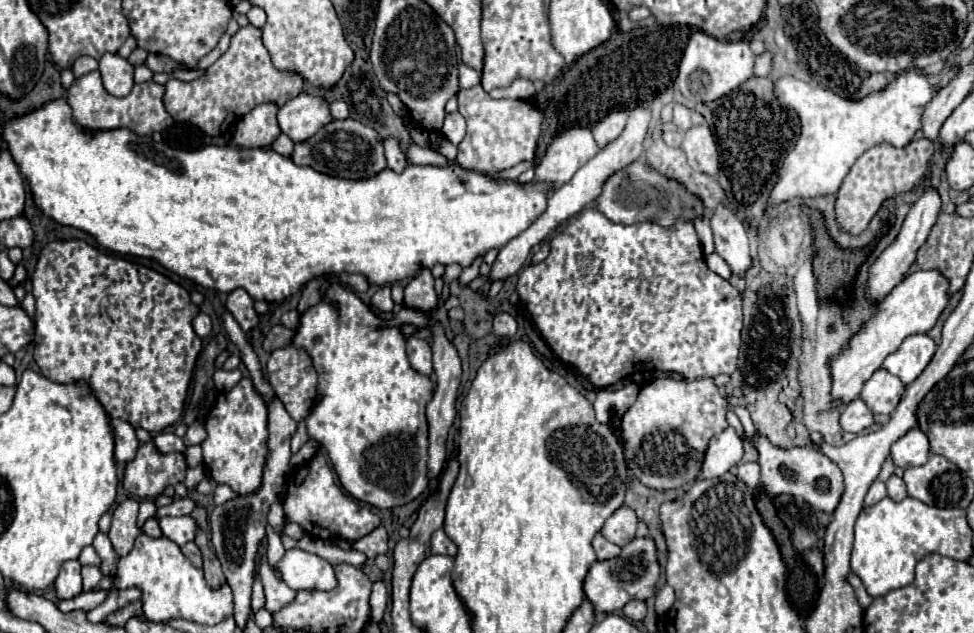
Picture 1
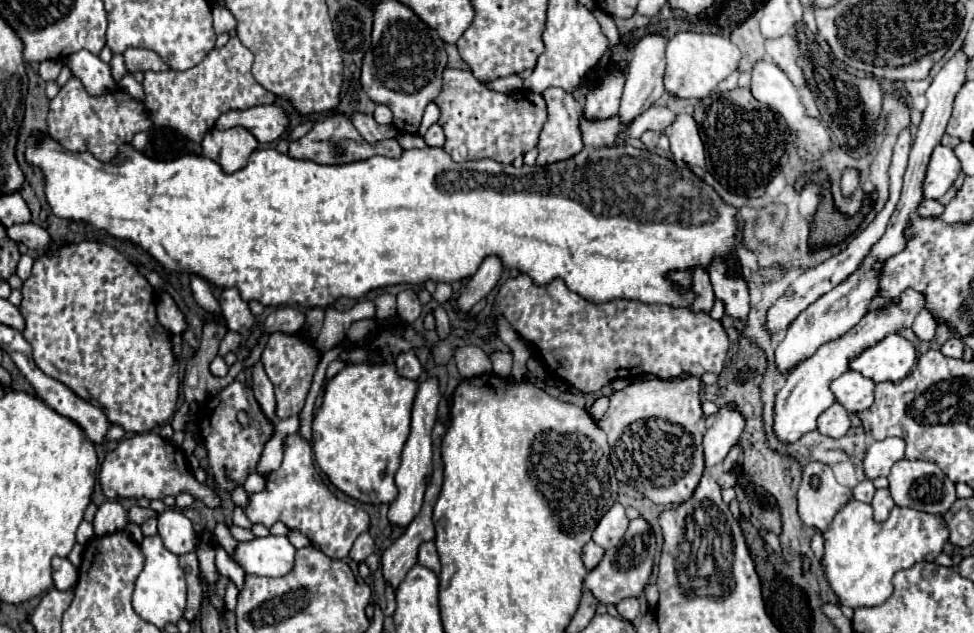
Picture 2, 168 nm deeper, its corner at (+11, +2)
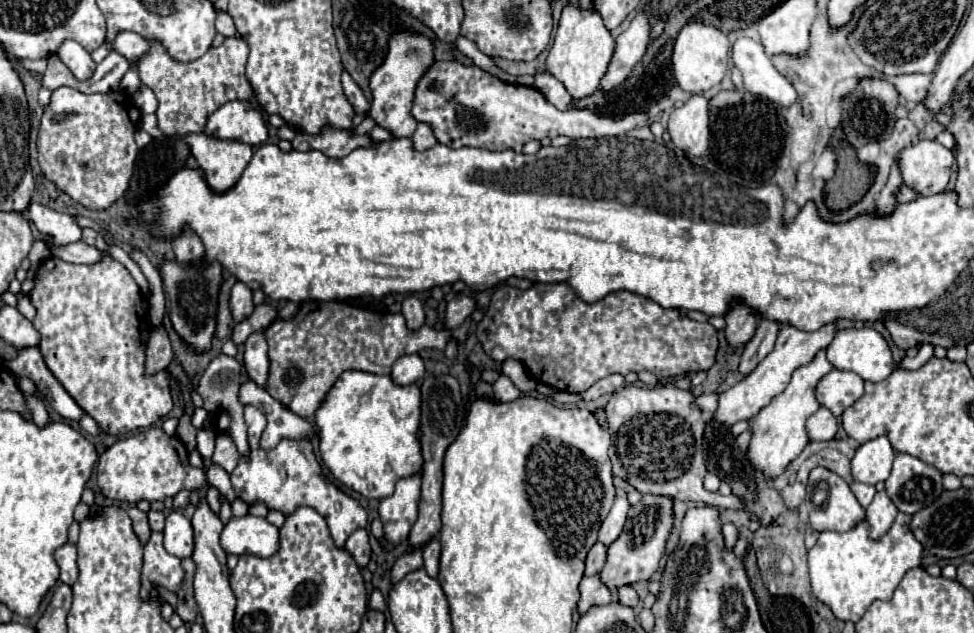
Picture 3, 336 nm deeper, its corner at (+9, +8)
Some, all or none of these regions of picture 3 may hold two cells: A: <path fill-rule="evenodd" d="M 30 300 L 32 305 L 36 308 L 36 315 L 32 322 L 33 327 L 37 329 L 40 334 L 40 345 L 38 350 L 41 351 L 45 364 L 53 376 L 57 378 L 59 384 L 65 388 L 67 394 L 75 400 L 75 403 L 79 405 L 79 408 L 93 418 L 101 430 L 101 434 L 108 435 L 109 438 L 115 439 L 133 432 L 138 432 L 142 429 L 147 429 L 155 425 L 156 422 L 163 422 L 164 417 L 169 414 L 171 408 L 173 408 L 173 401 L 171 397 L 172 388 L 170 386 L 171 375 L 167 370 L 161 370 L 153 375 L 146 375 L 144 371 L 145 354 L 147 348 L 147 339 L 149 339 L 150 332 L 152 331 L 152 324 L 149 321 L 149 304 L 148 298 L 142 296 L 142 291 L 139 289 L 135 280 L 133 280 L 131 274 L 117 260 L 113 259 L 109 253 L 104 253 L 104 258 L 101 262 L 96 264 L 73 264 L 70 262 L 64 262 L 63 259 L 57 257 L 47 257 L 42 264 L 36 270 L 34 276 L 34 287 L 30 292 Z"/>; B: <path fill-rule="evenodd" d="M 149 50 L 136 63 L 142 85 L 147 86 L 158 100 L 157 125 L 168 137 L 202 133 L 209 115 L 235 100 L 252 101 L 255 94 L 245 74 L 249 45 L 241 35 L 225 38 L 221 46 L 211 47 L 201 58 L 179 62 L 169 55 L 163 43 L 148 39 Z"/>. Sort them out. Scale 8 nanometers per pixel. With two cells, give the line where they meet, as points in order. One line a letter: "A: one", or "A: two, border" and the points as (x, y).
A: one
B: one

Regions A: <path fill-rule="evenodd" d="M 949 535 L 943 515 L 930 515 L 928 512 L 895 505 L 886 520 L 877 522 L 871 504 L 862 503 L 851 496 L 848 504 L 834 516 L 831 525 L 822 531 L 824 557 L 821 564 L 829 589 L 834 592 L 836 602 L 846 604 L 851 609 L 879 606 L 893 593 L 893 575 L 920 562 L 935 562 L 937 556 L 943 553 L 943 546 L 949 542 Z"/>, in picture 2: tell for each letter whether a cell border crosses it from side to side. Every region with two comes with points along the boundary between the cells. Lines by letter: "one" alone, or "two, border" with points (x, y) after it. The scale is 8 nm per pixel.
A: one

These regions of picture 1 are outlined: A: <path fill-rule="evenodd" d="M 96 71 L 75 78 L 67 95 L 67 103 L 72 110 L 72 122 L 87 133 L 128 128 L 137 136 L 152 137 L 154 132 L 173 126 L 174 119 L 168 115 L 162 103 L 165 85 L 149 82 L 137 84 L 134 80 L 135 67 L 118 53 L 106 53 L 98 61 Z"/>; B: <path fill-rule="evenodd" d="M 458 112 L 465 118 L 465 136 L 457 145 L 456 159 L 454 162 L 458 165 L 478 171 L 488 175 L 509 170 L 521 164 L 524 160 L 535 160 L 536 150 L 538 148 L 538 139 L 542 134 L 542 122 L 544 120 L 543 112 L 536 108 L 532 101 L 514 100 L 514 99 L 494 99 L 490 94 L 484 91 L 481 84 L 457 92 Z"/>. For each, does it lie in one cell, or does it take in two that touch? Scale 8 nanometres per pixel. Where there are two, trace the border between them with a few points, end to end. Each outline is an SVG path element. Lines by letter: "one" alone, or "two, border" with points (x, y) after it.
A: two, border (97, 69), (103, 87), (113, 95), (126, 95), (135, 83)
B: one

